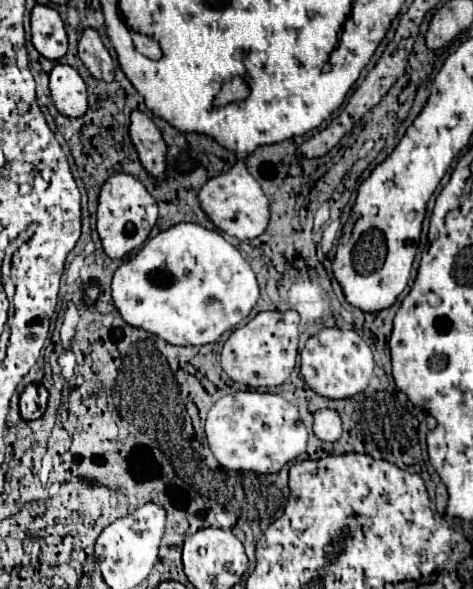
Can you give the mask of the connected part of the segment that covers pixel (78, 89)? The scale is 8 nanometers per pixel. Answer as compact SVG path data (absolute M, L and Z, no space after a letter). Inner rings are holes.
M57 64L49 74L49 90L55 108L69 118L79 118L87 110L87 86L79 72L67 64Z

